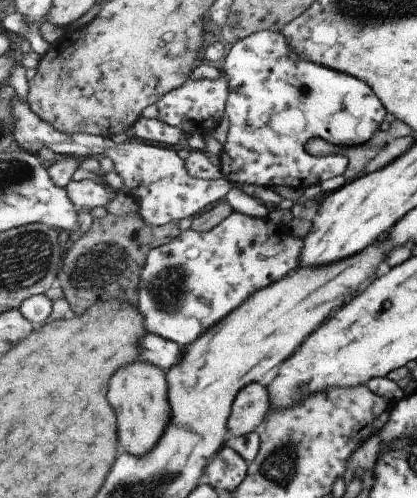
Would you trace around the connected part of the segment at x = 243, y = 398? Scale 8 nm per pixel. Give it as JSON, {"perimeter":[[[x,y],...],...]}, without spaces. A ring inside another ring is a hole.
{"perimeter":[[[259,383],[245,385],[245,391],[241,391],[241,395],[237,395],[237,403],[233,403],[233,415],[229,415],[229,431],[238,438],[247,432],[260,429],[264,423],[265,415],[268,413],[267,399],[265,389]]]}

